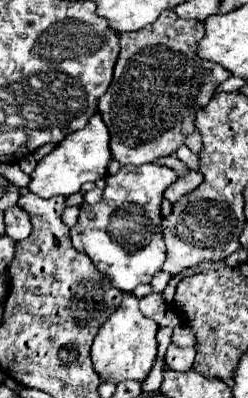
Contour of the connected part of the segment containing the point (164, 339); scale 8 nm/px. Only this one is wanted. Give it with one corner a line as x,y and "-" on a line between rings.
159,328
159,332
157,332
157,360
165,360
167,346
171,344
171,334
173,334
173,328

